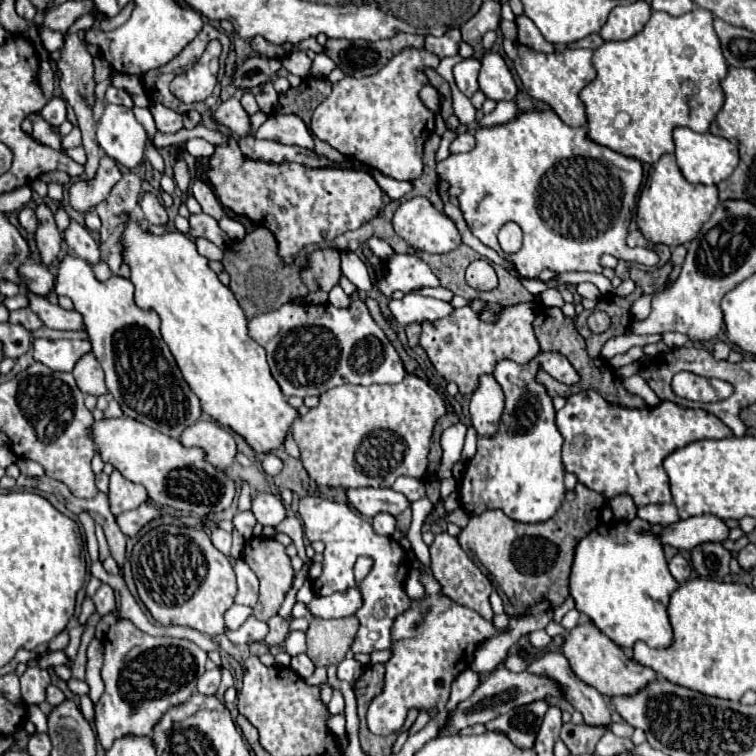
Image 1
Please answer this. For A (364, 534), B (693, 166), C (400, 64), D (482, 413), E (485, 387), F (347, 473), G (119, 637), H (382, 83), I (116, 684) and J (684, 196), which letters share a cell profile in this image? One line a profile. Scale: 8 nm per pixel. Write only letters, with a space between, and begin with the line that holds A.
A
B
C H
D E
F
G I
J

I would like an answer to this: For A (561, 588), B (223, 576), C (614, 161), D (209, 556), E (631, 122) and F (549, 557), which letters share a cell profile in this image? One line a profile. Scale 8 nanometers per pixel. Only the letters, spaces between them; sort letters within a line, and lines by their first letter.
A F
B D
C
E

